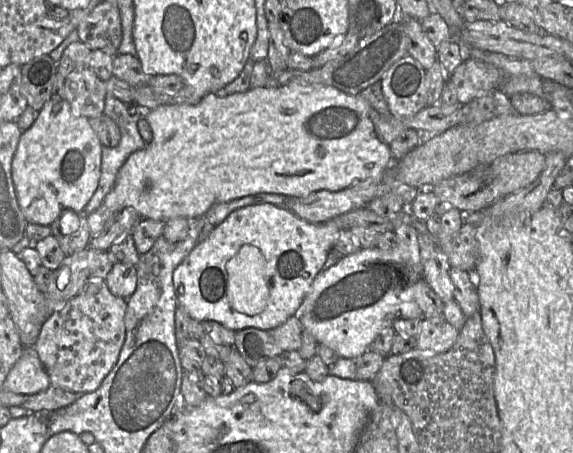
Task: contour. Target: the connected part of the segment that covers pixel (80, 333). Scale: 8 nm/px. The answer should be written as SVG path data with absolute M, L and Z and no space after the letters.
M104 279L92 281L65 305L49 314L34 348L50 384L82 395L95 391L116 364L125 339L127 300L115 296Z

